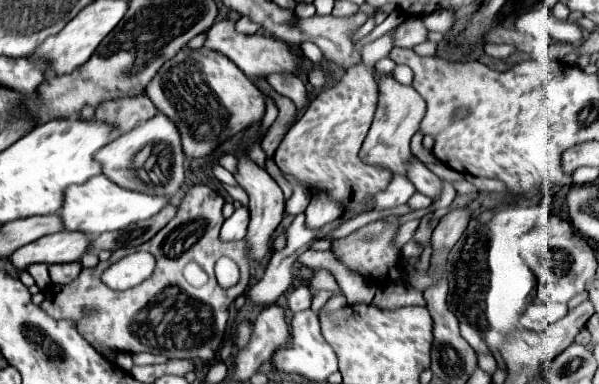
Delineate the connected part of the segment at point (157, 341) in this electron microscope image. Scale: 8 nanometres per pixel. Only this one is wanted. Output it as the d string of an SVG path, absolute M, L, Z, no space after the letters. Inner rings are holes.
M191 186L181 204L177 206L175 218L171 218L171 222L163 230L159 230L149 242L135 248L151 252L157 260L157 266L147 280L123 292L107 288L99 276L109 264L123 256L123 250L117 250L113 252L111 260L99 262L93 268L83 268L71 284L59 288L55 284L47 286L47 290L43 290L45 300L41 302L41 310L55 320L77 320L81 336L95 350L99 350L99 346L107 346L115 352L129 354L151 352L165 358L211 360L223 344L229 320L229 306L239 294L245 292L249 282L247 242L223 242L219 238L219 230L225 222L221 214L223 204L225 200L209 186ZM221 256L229 256L231 260L235 260L241 270L239 282L227 290L217 284L213 274L213 266ZM189 262L199 264L207 272L207 284L195 288L185 280L183 270ZM85 306L93 310L89 318L81 316L81 310Z

